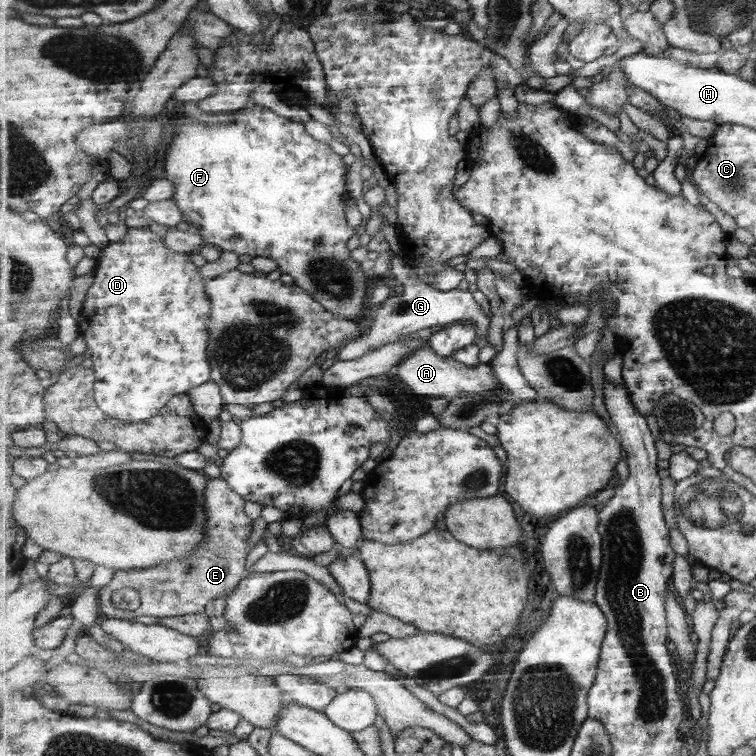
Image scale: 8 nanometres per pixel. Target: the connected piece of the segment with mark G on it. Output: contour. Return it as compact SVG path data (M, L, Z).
M391 254L391 271L395 277L403 283L402 294L398 297L390 295L377 310L377 316L371 322L371 326L365 334L359 336L357 340L351 341L341 349L338 349L333 354L336 355L339 361L350 361L361 358L365 353L371 351L371 348L379 348L381 346L397 341L411 332L423 330L423 328L433 328L433 326L450 325L459 320L474 321L477 326L477 335L483 334L490 330L491 318L483 314L481 304L473 298L473 294L466 290L455 289L449 292L437 290L431 284L423 282L417 276L417 270L412 268L403 257L397 254Z

